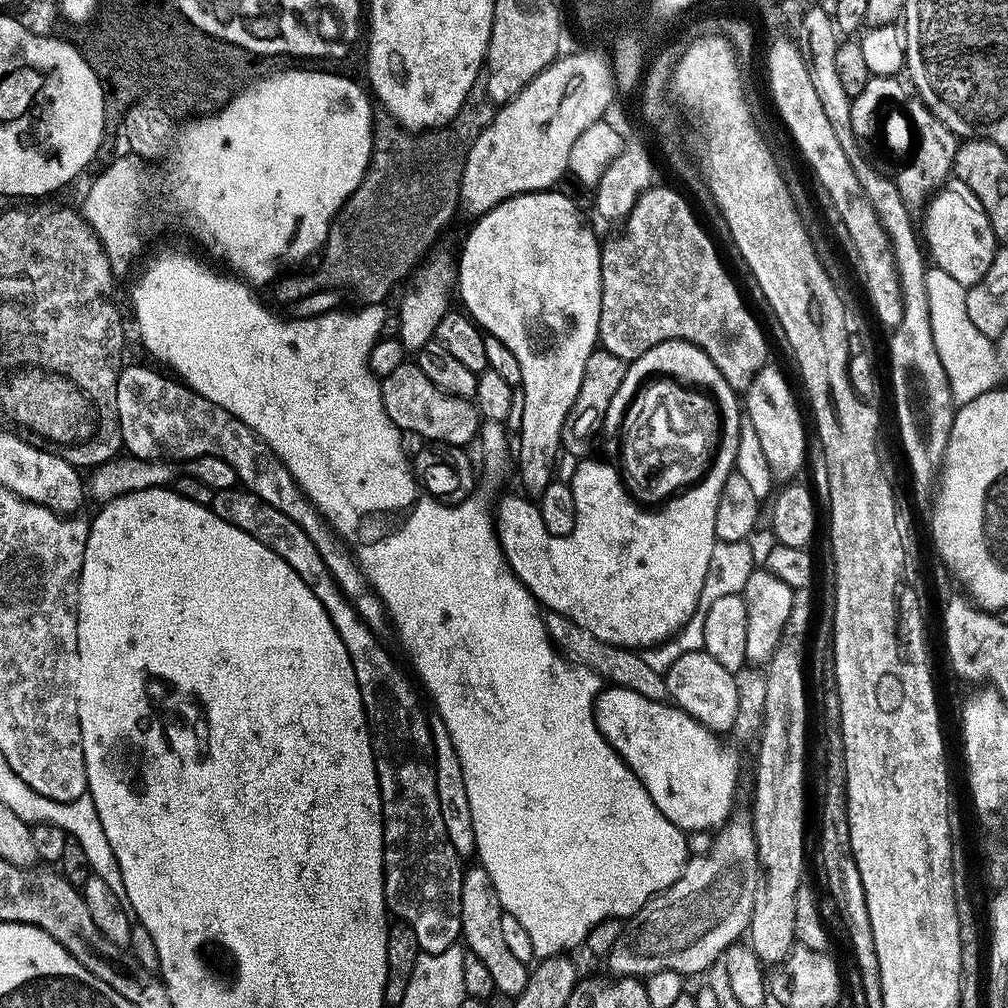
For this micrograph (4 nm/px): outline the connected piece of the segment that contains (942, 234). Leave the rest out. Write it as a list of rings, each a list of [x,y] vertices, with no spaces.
[[[955,178],[949,179],[924,204],[924,230],[922,226],[922,240],[926,245],[926,252],[931,263],[957,279],[960,285],[972,287],[985,277],[986,271],[993,262],[998,247],[994,230],[990,226],[990,218],[982,203],[966,182]]]

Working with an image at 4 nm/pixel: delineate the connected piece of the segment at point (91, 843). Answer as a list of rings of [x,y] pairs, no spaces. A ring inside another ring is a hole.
[[[26,782],[20,783],[20,812],[18,818],[30,826],[38,824],[53,824],[64,831],[67,839],[80,847],[84,860],[89,864],[91,875],[102,878],[110,891],[114,893],[122,910],[131,913],[130,898],[126,895],[126,882],[122,882],[122,870],[114,858],[114,850],[110,850],[110,842],[106,838],[106,830],[102,830],[102,821],[98,819],[98,810],[94,810],[94,798],[90,795],[82,795],[74,798],[74,802],[54,802],[26,786]]]

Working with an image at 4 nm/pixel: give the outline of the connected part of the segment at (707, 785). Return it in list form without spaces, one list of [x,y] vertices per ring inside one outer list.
[[[615,686],[605,687],[596,698],[596,725],[610,747],[624,759],[626,766],[642,782],[646,794],[650,794],[650,798],[654,798],[654,806],[658,806],[658,810],[662,810],[662,814],[666,814],[666,818],[670,818],[670,822],[674,822],[674,826],[678,826],[681,833],[704,832],[707,828],[716,830],[728,823],[734,812],[732,803],[736,800],[736,783],[740,780],[740,760],[736,757],[736,752],[730,745],[723,744],[720,741],[723,739],[717,733],[712,732],[706,725],[700,724],[690,714],[671,703],[663,700],[651,700],[643,697],[642,694],[635,693],[634,690]]]

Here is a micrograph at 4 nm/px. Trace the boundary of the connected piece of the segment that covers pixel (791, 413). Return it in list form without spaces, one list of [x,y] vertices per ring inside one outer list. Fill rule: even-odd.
[[[771,364],[760,368],[748,389],[745,389],[744,412],[757,431],[773,479],[782,484],[795,479],[806,454],[804,426],[789,384],[783,374]]]

